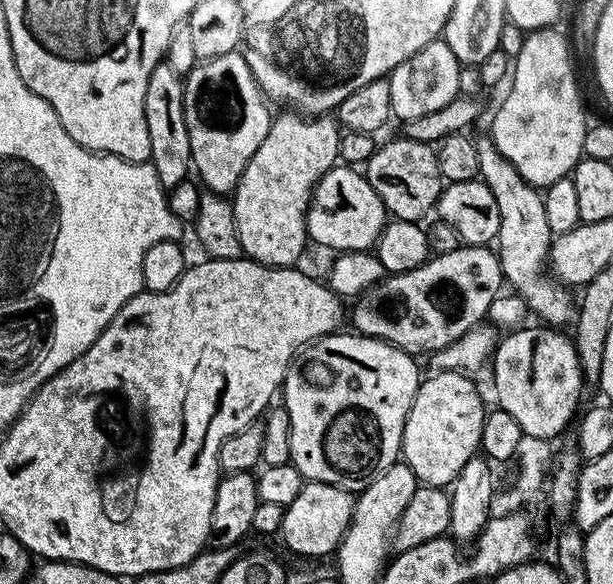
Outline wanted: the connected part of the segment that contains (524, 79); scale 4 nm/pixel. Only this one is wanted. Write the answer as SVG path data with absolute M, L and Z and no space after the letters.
M557 27L541 28L535 32L527 32L524 38L524 46L520 49L520 54L513 57L512 60L512 75L508 80L508 89L510 93L502 100L502 105L494 112L494 121L490 124L489 139L493 140L496 150L500 150L500 154L504 154L504 158L508 158L508 162L512 162L512 166L516 166L516 170L521 176L534 185L539 190L546 189L552 182L560 182L567 179L573 173L574 167L579 160L583 159L582 147L584 146L584 134L588 127L588 119L586 120L586 112L582 109L582 96L578 93L578 76L574 73L574 60L572 55L572 44L569 39L566 40L558 33Z

